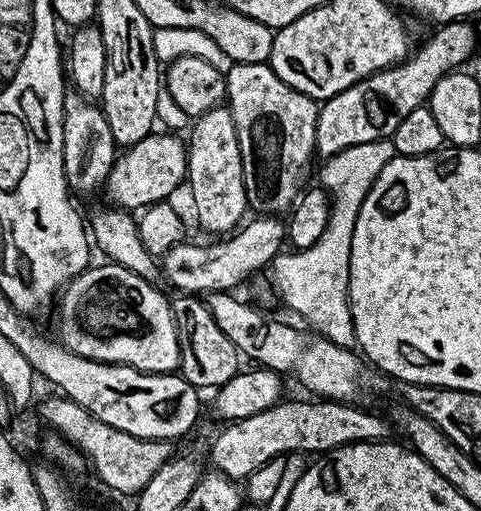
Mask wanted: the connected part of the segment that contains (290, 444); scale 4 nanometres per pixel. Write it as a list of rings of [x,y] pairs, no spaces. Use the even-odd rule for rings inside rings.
[[[281,400],[276,406],[257,412],[257,416],[245,416],[236,422],[228,421],[227,426],[211,442],[211,462],[218,473],[232,480],[246,480],[271,460],[288,452],[302,452],[307,456],[322,456],[328,450],[336,450],[354,442],[381,442],[388,437],[389,422],[379,414],[362,410],[362,405],[333,402],[330,400],[307,400],[311,402],[287,402]]]

